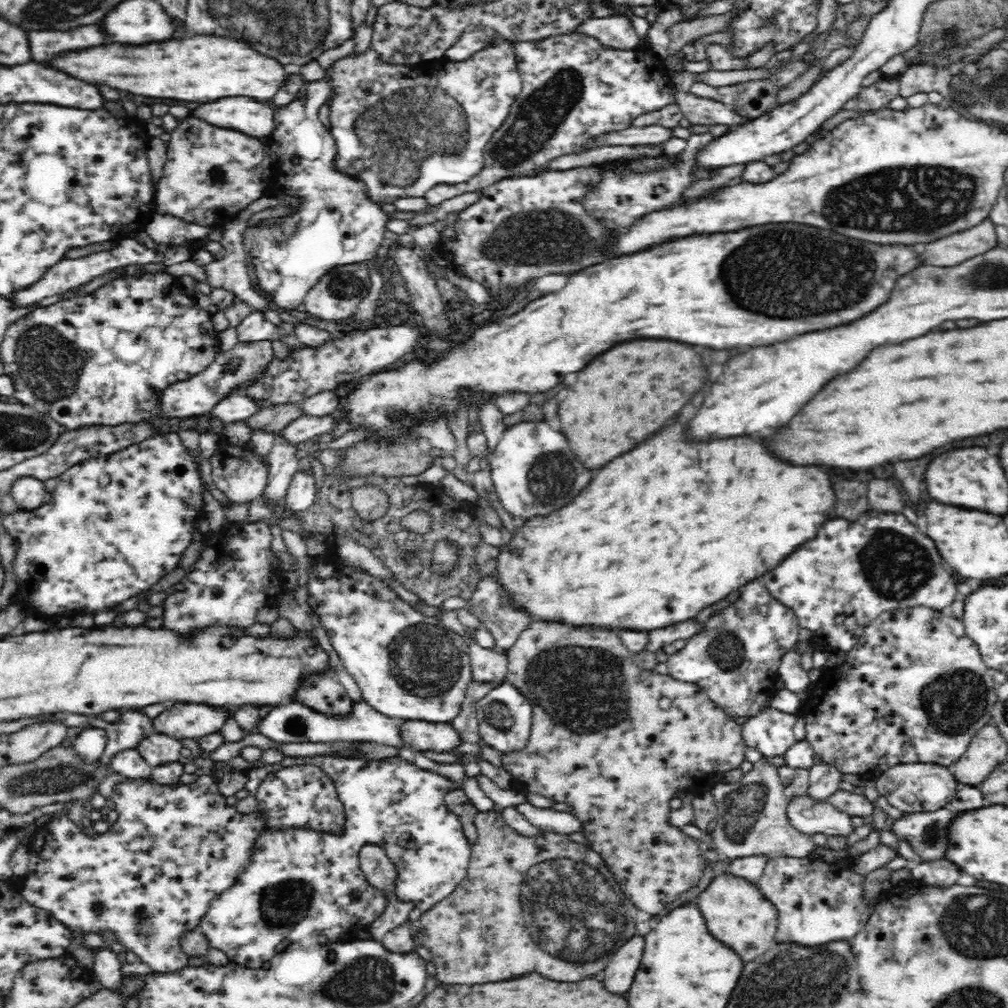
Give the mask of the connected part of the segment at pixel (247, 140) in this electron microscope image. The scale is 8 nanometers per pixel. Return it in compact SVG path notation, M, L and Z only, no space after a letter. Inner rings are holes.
M196 116L182 118L180 124L170 132L170 140L167 142L167 159L163 164L161 177L156 182L157 192L153 214L174 216L200 226L212 227L210 214L222 216L222 214L234 214L246 209L268 192L269 183L262 181L264 146L264 139L242 134L234 128L214 126Z

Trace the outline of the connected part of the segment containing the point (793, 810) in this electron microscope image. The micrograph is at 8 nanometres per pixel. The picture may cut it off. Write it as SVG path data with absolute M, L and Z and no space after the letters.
M807 795L789 797L787 806L790 823L809 837L820 832L828 836L848 837L856 832L851 816L828 801L814 802Z

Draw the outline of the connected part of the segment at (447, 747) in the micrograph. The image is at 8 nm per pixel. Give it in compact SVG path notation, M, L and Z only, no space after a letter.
M422 720L403 721L399 726L403 744L417 751L453 752L459 734L450 723L424 723Z

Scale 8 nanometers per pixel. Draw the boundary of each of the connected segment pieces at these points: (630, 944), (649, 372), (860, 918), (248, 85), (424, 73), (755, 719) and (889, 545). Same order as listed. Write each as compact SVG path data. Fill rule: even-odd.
M634 935L610 958L602 976L602 984L610 994L624 994L630 988L642 958L642 948L644 948L643 937Z
M638 340L622 344L604 352L576 374L576 382L558 404L560 430L570 440L568 444L572 454L588 470L602 468L610 460L636 448L646 436L672 420L702 380L704 366L688 344L666 340Z
M816 855L768 859L756 886L777 911L774 942L822 946L834 940L849 941L866 924L871 909L862 898L863 876L853 872L853 857L830 863Z
M190 36L182 40L166 40L160 44L144 44L144 46L98 46L84 52L70 52L64 58L52 62L54 68L64 68L86 82L104 82L112 88L122 88L134 94L144 96L160 96L160 98L176 98L176 100L216 100L222 96L250 96L258 102L272 100L272 96L286 84L286 66L278 60L254 50L248 42L234 40L232 36Z
M498 31L491 33L489 43L483 45L481 49L474 52L466 60L450 61L446 60L440 68L435 68L432 62L418 62L414 65L390 65L388 62L380 60L380 54L376 54L369 46L364 52L352 54L345 58L340 58L330 70L324 70L320 67L317 60L312 60L308 64L298 66L296 73L302 78L306 78L309 84L324 78L324 76L331 76L333 83L334 98L330 102L330 134L334 137L336 152L333 156L331 165L333 170L341 172L346 176L351 176L356 180L364 183L366 189L366 197L368 200L376 203L391 203L394 196L400 198L404 197L423 197L429 188L442 184L458 184L462 181L467 181L469 178L476 176L484 166L483 154L485 146L489 143L491 136L502 127L502 124L508 119L510 108L516 102L516 98L520 97L523 88L523 81L518 71L517 57L514 54L514 44L516 42L506 39L505 36L498 34Z
M765 707L756 716L747 717L742 725L743 739L766 757L781 756L797 741L792 731L797 718L797 714Z
M871 511L854 521L840 517L826 520L816 537L800 544L777 565L762 576L763 583L774 598L792 608L799 626L810 630L812 641L828 653L837 650L848 652L862 636L864 626L882 612L898 608L904 610L915 605L946 611L957 593L954 578L950 572L944 572L940 554L930 536L920 534L902 513Z

